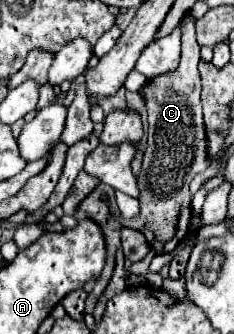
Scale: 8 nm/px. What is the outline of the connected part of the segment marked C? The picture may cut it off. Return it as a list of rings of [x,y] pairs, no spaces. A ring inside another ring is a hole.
[[[186,16],[182,20],[182,58],[174,72],[160,74],[148,80],[140,92],[148,108],[148,148],[142,160],[142,172],[138,176],[140,186],[140,216],[134,220],[122,220],[122,226],[140,230],[150,248],[156,254],[166,254],[180,244],[188,234],[188,224],[192,218],[188,190],[194,176],[208,168],[206,158],[206,136],[202,122],[202,80],[198,74],[200,46],[196,42],[196,20]],[[194,76],[198,76],[198,88],[194,88]]]

